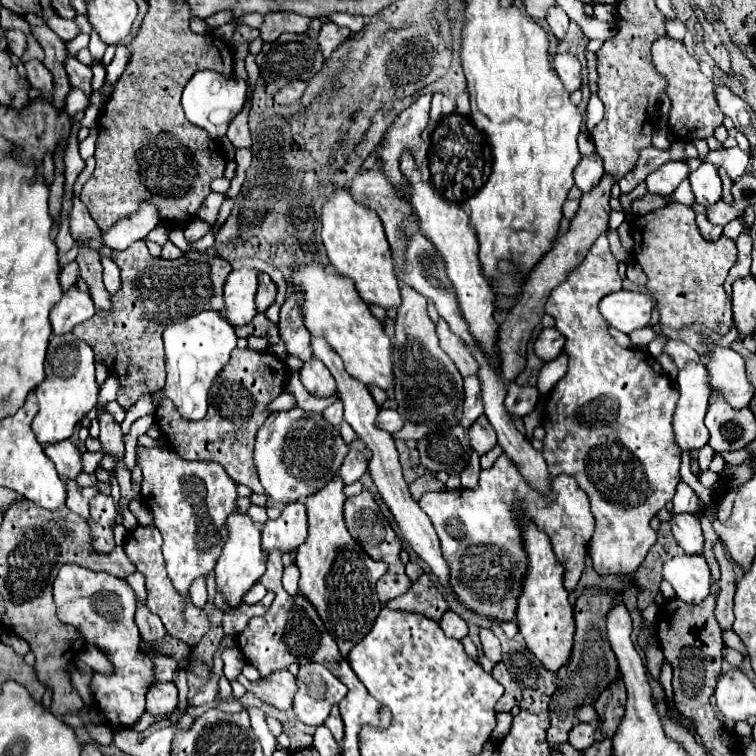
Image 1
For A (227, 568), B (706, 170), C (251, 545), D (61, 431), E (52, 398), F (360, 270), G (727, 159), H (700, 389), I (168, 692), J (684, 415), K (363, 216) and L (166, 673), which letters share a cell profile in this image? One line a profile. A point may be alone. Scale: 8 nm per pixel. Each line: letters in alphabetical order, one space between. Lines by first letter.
A C
B
D E
F K
G
H J
I
L

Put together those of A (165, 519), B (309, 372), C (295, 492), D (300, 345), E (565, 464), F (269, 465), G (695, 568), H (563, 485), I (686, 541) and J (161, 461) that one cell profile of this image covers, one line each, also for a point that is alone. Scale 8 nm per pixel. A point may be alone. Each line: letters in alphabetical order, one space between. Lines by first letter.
A J
B
C F
D
E
G
H
I

